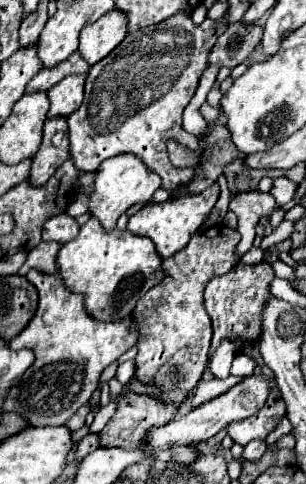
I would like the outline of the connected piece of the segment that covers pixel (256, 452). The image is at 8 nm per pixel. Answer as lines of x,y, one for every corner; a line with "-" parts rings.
253,440
253,442
249,442
249,444
243,448
241,460
255,462
255,460
259,460
267,450
269,450
269,448
267,448
267,442
263,442
263,440

